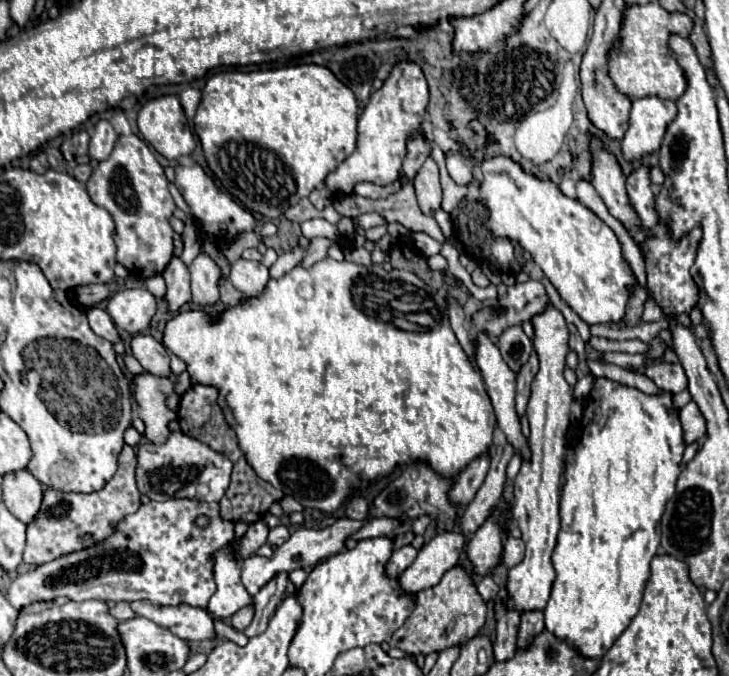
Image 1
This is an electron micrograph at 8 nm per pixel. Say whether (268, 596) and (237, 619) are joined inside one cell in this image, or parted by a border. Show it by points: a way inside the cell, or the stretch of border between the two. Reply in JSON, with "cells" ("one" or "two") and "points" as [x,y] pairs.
{"cells":"two","points":[[243,632],[251,624],[251,621],[253,620],[254,606]]}

